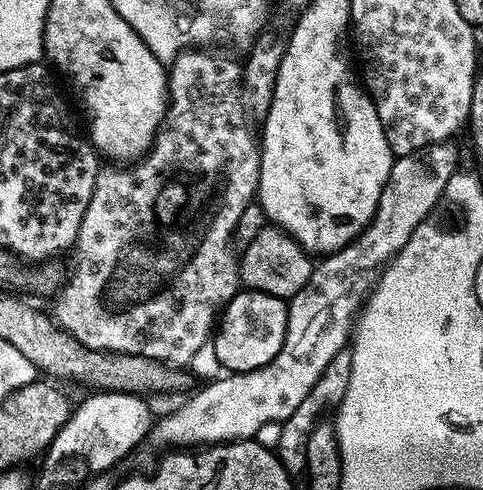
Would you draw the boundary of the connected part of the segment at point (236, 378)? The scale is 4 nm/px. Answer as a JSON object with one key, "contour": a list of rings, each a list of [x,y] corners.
{"contour":[[[446,139],[394,159],[391,174],[379,194],[379,206],[372,222],[346,248],[328,253],[322,259],[325,261],[314,267],[311,278],[307,278],[307,286],[303,286],[303,290],[296,292],[288,301],[287,334],[283,338],[279,354],[275,354],[275,358],[271,358],[267,366],[259,366],[250,372],[225,374],[222,375],[222,380],[217,380],[206,388],[198,387],[188,397],[190,400],[186,404],[185,401],[178,403],[176,408],[166,411],[154,423],[149,429],[148,443],[153,443],[157,448],[165,448],[161,450],[189,450],[192,449],[192,444],[212,446],[235,440],[251,440],[258,435],[256,432],[263,431],[268,424],[277,426],[289,419],[315,386],[327,364],[335,358],[335,354],[350,343],[355,317],[361,311],[373,285],[377,283],[378,269],[388,264],[399,250],[403,250],[415,229],[432,217],[429,215],[432,214],[433,207],[440,202],[445,187],[449,180],[451,184],[459,168],[457,148],[451,143],[453,142]]]}

